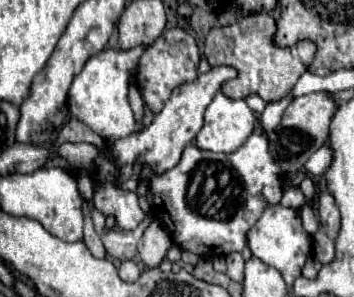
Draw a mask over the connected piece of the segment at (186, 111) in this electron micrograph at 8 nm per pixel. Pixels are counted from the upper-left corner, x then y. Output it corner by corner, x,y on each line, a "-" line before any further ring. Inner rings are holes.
214,66
206,74
200,74
198,80
174,88
170,100
162,108
162,112
154,116
154,120
148,128
134,132
122,140
116,140
114,146
108,146
106,154
110,158
114,158
118,167
128,163
133,165
135,162
135,164
140,163
141,165
150,164
156,172
166,172
166,170
174,168
180,160
182,148
188,146
200,132
200,128
204,124
204,110
212,102
214,94
220,90
220,86
228,78
234,78
234,76
236,76
236,70
232,66

